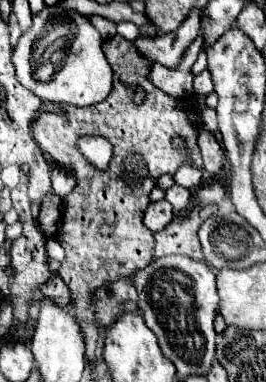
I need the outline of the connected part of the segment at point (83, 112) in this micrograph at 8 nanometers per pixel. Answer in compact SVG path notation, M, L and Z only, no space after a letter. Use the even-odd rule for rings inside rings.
M116 34L114 38L104 42L102 50L114 70L114 88L108 94L108 98L94 106L86 106L86 108L62 106L64 112L60 112L60 114L40 112L32 124L32 134L34 134L34 140L38 142L38 146L46 154L50 154L50 158L58 166L68 168L68 170L72 170L72 150L80 136L86 136L86 134L102 136L114 146L114 158L106 172L74 172L76 186L64 200L62 222L58 228L58 242L66 250L66 260L60 266L60 278L66 282L66 286L72 292L74 318L80 326L80 332L82 332L82 338L86 344L86 362L90 366L96 362L96 348L98 348L98 338L100 338L100 326L94 316L96 310L92 310L94 306L90 304L96 294L96 288L104 286L106 282L132 276L152 262L152 232L142 224L142 214L150 202L150 192L162 174L174 174L176 168L182 164L182 154L178 154L174 150L172 136L176 136L176 134L182 136L186 140L186 144L190 144L190 146L196 146L196 136L198 136L198 128L194 130L194 126L188 118L188 114L194 114L194 112L190 112L190 108L186 110L184 100L176 100L152 86L152 82L148 80L152 62L146 60L136 50L136 46L132 42L128 42ZM136 88L146 88L146 98L140 104L134 100Z

